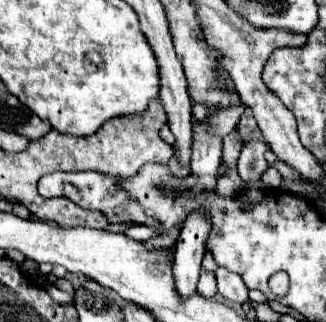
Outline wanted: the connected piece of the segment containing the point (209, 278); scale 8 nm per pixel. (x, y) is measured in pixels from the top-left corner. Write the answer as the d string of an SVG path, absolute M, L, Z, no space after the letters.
M202 269L200 279L198 279L198 293L204 297L214 297L216 295L216 279L214 273L208 273Z

